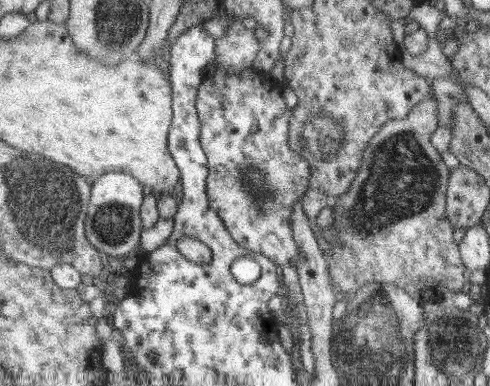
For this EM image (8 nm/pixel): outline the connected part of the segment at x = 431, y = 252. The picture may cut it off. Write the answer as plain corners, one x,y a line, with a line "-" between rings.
430,95
414,107
408,118
388,121
382,126
380,133
368,144
356,179
350,182
346,193
335,198
333,228
342,246
334,241
331,244
332,254
326,254
325,259
340,297
351,296
364,284
376,282
396,285
421,301
437,301
442,293
460,291
470,281
472,271
461,259
460,245
455,238
456,227
447,214
451,169
442,161
442,155
431,138
439,127
437,105
438,99

